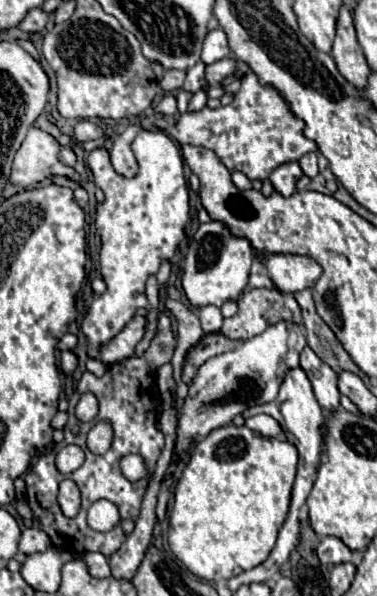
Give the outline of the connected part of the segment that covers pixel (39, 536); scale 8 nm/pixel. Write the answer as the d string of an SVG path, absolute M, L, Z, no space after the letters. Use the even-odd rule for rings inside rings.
M31 526L25 528L21 534L21 542L19 542L19 554L35 554L35 552L45 552L51 546L49 536L45 536L45 532L41 532L41 528Z

